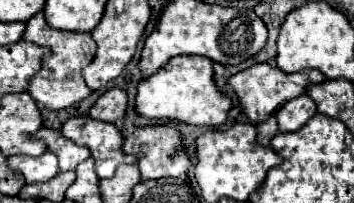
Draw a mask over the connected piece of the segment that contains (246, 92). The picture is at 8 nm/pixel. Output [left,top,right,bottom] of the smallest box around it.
[229,64,317,124]

